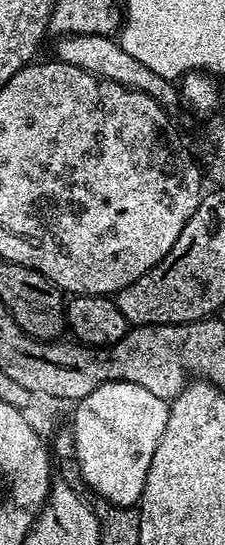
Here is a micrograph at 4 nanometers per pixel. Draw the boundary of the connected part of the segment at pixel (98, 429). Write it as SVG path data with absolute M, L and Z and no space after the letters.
M133 382L99 384L93 394L74 405L75 461L83 475L82 483L88 484L99 495L100 501L120 504L123 508L138 505L145 486L145 474L149 474L149 462L153 462L153 450L157 450L161 434L165 434L168 407L168 401L157 398L157 394L149 394L149 390L141 386L133 386Z

